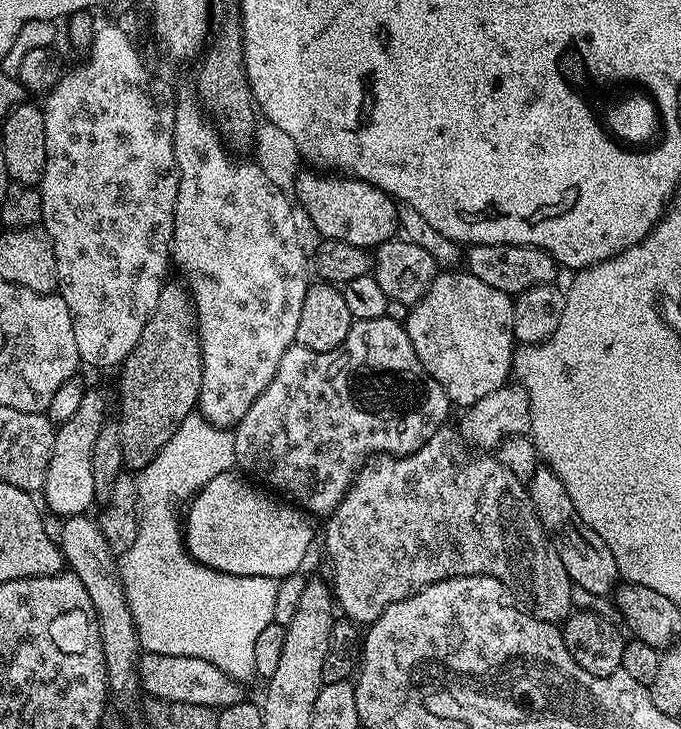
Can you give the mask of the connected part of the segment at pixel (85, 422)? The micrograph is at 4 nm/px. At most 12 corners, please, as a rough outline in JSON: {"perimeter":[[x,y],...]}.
{"perimeter":[[85,391],[59,425],[42,489],[67,518],[95,501],[90,470],[108,404]]}

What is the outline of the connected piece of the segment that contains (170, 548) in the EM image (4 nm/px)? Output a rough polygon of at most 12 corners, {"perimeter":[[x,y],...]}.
{"perimeter":[[193,414],[135,473],[118,575],[143,651],[256,676],[278,583],[200,564],[168,496],[233,471]]}

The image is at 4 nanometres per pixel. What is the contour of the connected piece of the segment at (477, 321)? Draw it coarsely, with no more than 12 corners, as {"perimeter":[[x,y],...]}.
{"perimeter":[[441,271],[403,325],[453,405],[509,383],[509,293]]}

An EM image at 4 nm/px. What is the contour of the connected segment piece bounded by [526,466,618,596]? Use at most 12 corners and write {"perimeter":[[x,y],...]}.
{"perimeter":[[558,474],[526,487],[577,589],[618,584],[610,546],[574,510]]}

